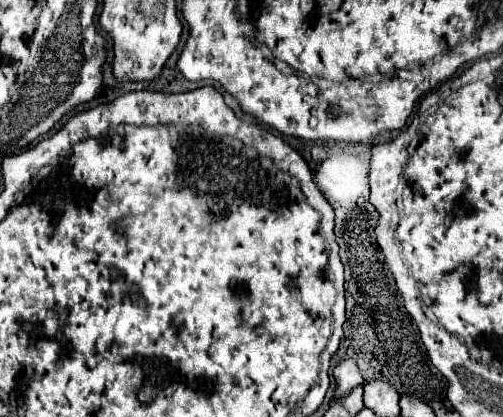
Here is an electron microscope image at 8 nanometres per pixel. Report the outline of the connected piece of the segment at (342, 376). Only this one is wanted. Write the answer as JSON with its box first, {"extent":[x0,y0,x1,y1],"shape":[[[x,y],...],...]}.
{"extent":[334,358,364,396],"shape":[[[344,358],[338,362],[338,366],[334,368],[334,380],[338,384],[336,396],[344,396],[350,388],[364,384],[362,372],[360,372],[360,368],[356,368],[356,362],[352,358]]]}

